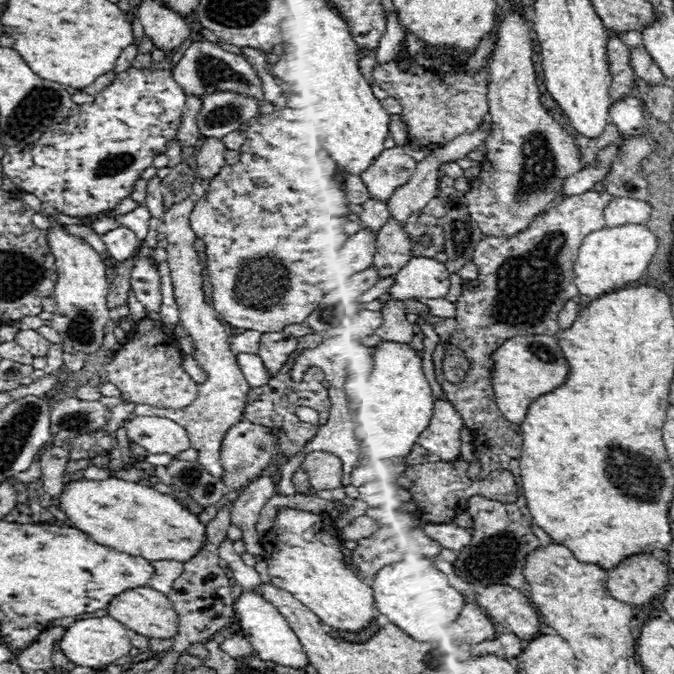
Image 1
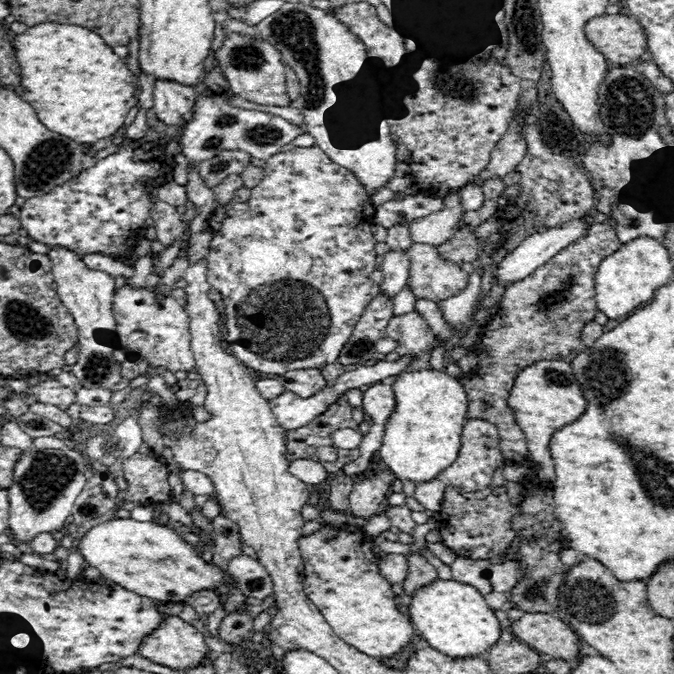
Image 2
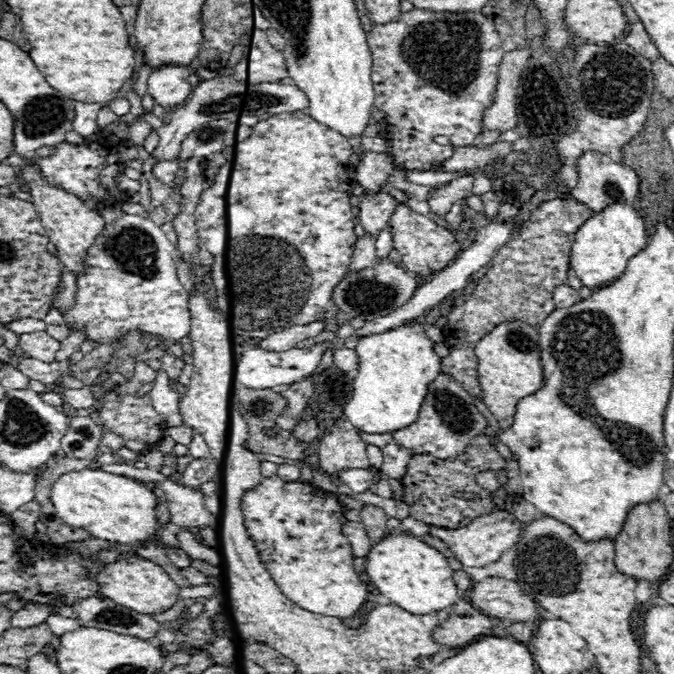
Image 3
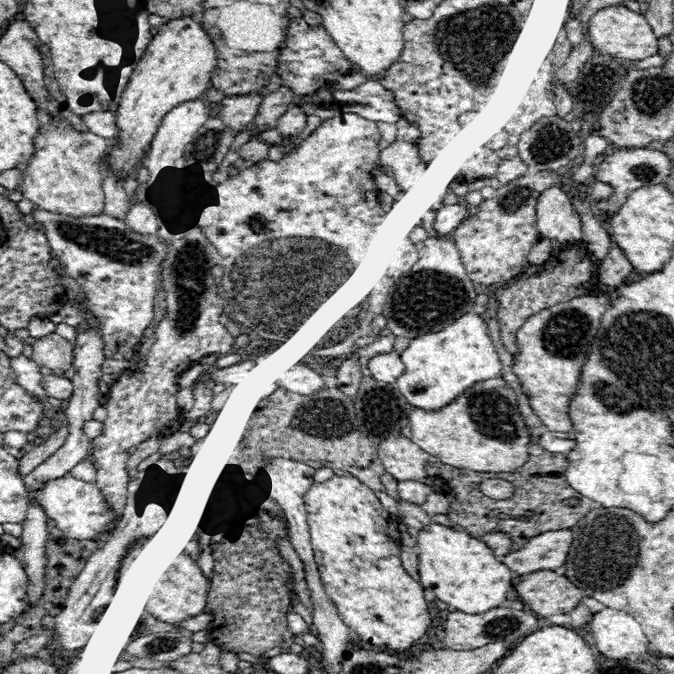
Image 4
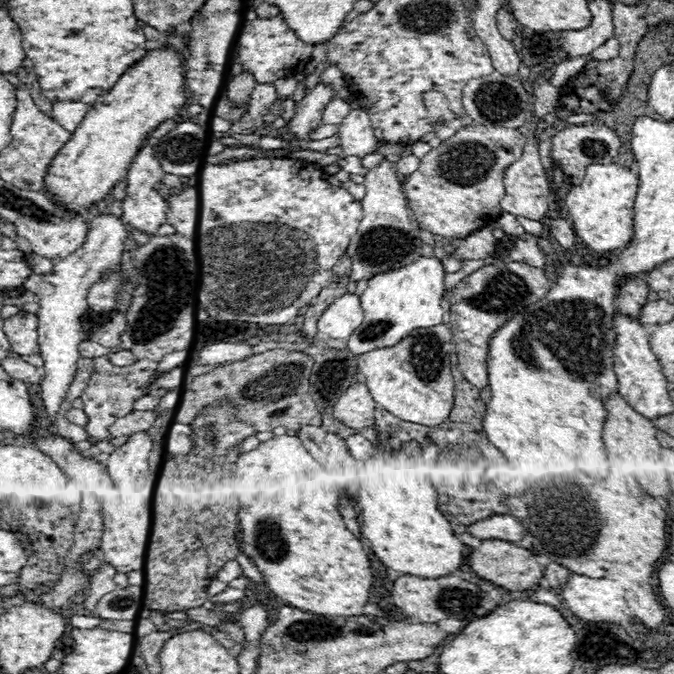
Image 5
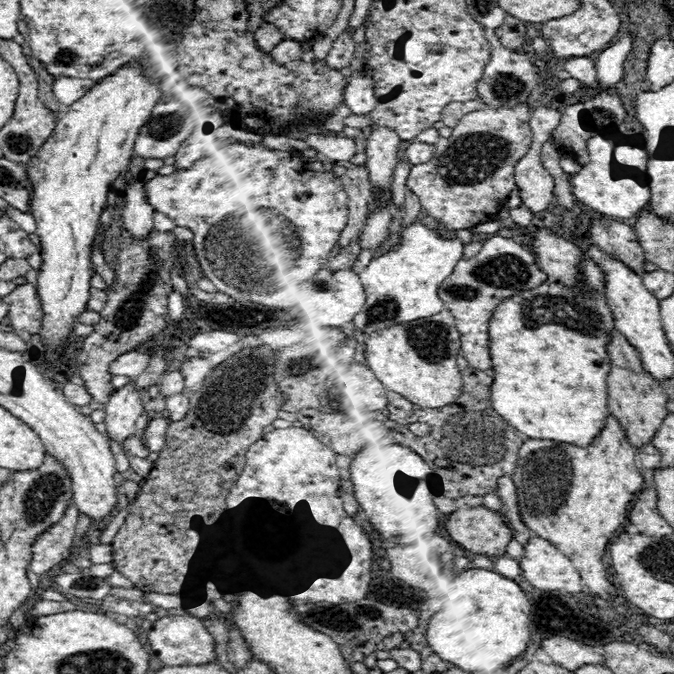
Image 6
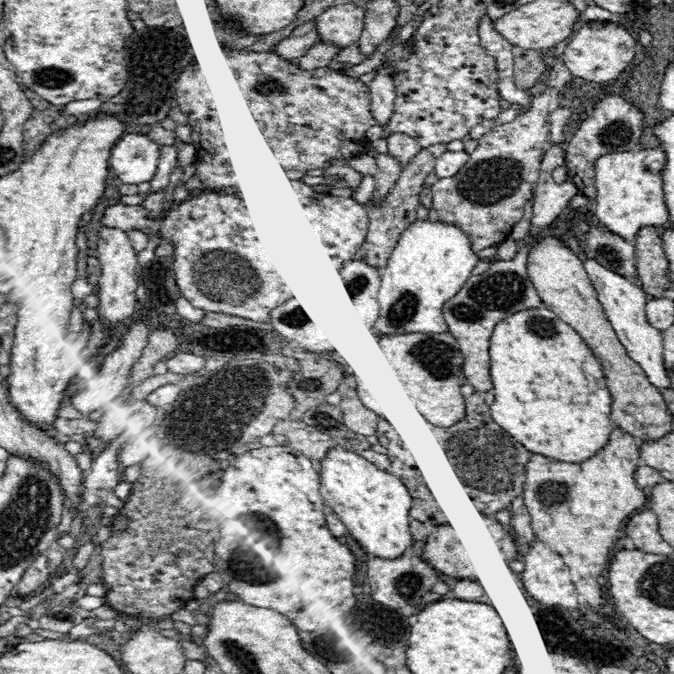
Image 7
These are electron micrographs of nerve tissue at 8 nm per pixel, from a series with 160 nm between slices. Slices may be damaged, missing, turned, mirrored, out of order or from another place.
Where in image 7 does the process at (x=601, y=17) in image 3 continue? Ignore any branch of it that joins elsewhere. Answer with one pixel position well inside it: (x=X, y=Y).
(x=548, y=21)

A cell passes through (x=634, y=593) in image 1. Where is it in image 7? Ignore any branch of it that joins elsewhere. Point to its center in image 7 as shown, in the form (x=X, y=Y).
(x=559, y=277)

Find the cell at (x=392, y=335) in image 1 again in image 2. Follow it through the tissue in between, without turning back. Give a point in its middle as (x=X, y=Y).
(x=414, y=339)

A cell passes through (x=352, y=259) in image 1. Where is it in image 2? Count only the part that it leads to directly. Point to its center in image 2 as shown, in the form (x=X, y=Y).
(x=396, y=265)

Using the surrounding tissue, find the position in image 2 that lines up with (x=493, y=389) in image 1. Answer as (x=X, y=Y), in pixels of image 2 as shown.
(x=523, y=428)

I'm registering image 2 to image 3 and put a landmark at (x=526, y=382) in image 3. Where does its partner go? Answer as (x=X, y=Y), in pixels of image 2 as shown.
(x=556, y=404)

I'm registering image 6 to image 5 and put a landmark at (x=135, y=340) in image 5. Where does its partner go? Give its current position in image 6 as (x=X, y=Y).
(x=125, y=322)

